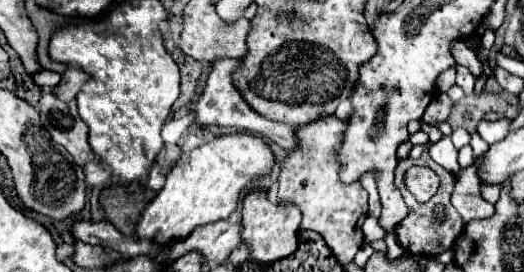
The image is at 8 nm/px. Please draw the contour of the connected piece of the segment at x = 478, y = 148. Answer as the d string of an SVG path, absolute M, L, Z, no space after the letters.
M473 131L471 133L471 147L473 147L473 155L475 155L475 163L479 163L483 157L481 155L485 155L487 153L487 149L489 149L489 145L477 135L477 131Z

